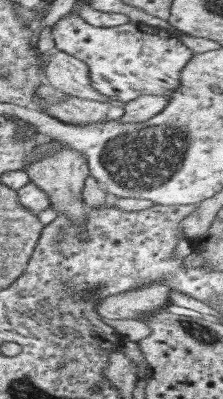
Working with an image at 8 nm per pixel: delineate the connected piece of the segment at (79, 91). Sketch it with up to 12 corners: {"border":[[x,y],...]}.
{"border":[[54,48],[44,74],[69,96],[110,102],[92,87],[89,66]]}

